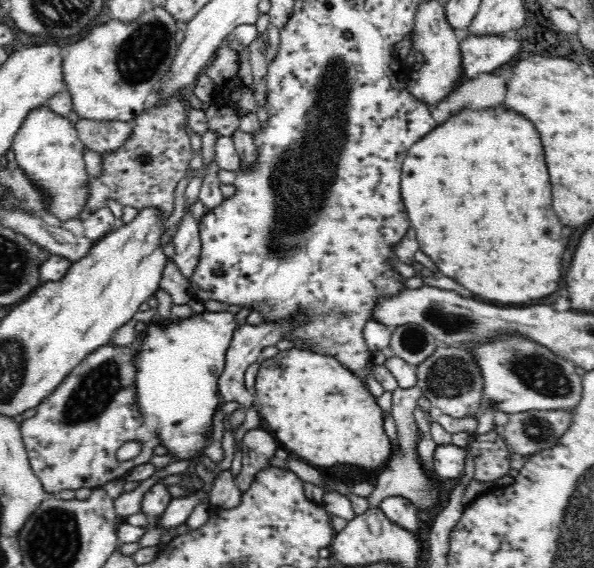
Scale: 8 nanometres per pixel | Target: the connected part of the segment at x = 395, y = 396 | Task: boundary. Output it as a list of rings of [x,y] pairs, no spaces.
[[[398,387],[392,393],[391,413],[392,418],[396,422],[398,432],[398,448],[393,450],[388,466],[378,473],[378,484],[376,484],[374,492],[366,498],[368,508],[378,510],[382,500],[390,498],[390,496],[402,496],[413,502],[416,506],[424,508],[424,510],[434,508],[438,504],[438,498],[441,496],[441,490],[439,489],[441,481],[431,480],[430,474],[428,474],[423,462],[419,458],[416,446],[418,439],[421,438],[421,432],[418,425],[414,423],[412,412],[414,412],[414,406],[417,403],[416,400],[421,396],[423,394],[419,390],[419,387],[414,389],[402,389]]]

